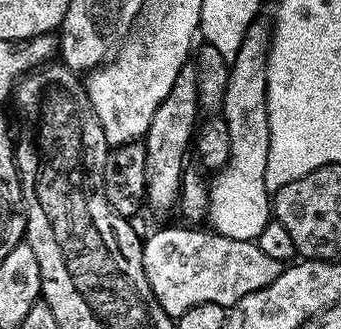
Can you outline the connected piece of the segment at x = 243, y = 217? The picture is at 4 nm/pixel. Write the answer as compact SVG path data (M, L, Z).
M258 17L252 20L229 73L223 117L231 132L232 155L226 167L212 176L209 183L207 223L212 230L235 241L256 241L263 225L271 222L271 193L267 189L267 69L269 46L273 43L273 23Z

